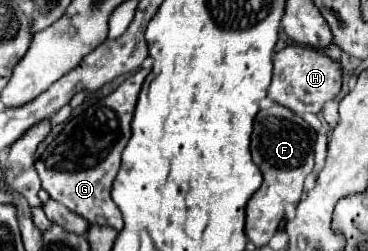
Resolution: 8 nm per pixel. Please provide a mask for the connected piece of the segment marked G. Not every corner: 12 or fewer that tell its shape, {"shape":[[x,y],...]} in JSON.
{"shape":[[139,69],[69,119],[35,163],[51,199],[123,229],[111,199]]}

